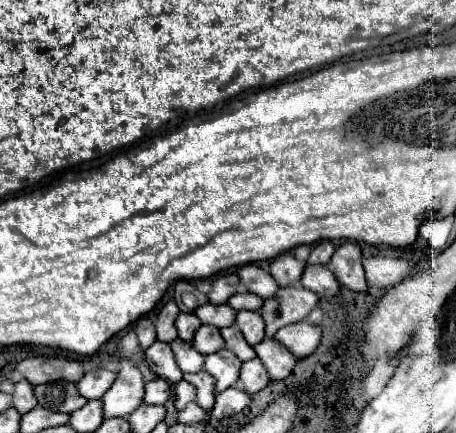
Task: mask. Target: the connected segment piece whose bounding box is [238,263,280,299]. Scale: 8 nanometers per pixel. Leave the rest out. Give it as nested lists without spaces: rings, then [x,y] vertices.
[[[252,263],[252,265],[246,265],[246,267],[240,267],[240,269],[238,269],[238,277],[240,277],[242,285],[244,285],[248,291],[260,295],[262,299],[272,297],[272,295],[280,289],[278,283],[272,279],[272,275],[270,275],[268,271],[264,271],[262,267],[258,267],[258,265],[254,265],[254,263]]]

